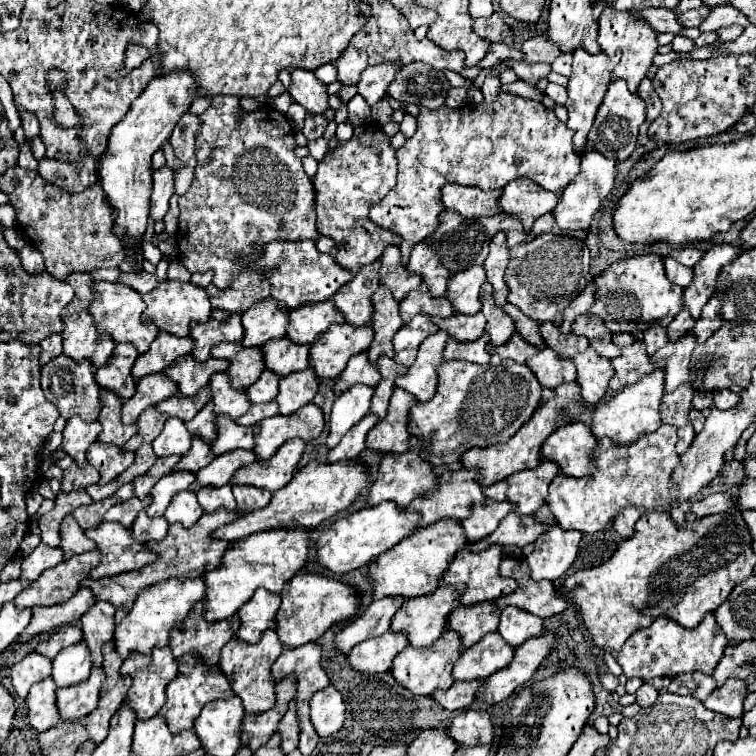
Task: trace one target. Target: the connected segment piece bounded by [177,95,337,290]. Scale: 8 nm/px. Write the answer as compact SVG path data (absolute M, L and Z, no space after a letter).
M213 96L211 106L201 114L201 130L197 136L197 168L195 178L189 190L179 196L179 230L177 246L181 264L189 272L213 272L213 284L221 290L229 288L233 280L241 274L243 264L253 272L259 272L259 278L269 280L273 268L261 268L261 258L265 246L273 240L313 240L319 252L329 252L336 256L337 248L331 238L325 238L317 228L315 218L315 192L311 178L305 174L301 160L293 154L295 136L293 126L273 106L261 106L255 112L245 112L237 124L239 99L233 96Z

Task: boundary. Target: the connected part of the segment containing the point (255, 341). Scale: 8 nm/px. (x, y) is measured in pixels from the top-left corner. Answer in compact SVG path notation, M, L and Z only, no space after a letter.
M265 298L253 304L243 314L243 344L245 346L263 346L271 338L283 338L289 326L289 310L281 308L275 300Z

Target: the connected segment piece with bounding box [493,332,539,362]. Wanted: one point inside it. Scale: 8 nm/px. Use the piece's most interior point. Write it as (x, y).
(516, 348)

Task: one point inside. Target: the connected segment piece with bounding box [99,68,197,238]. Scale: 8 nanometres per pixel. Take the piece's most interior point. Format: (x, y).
(125, 171)

